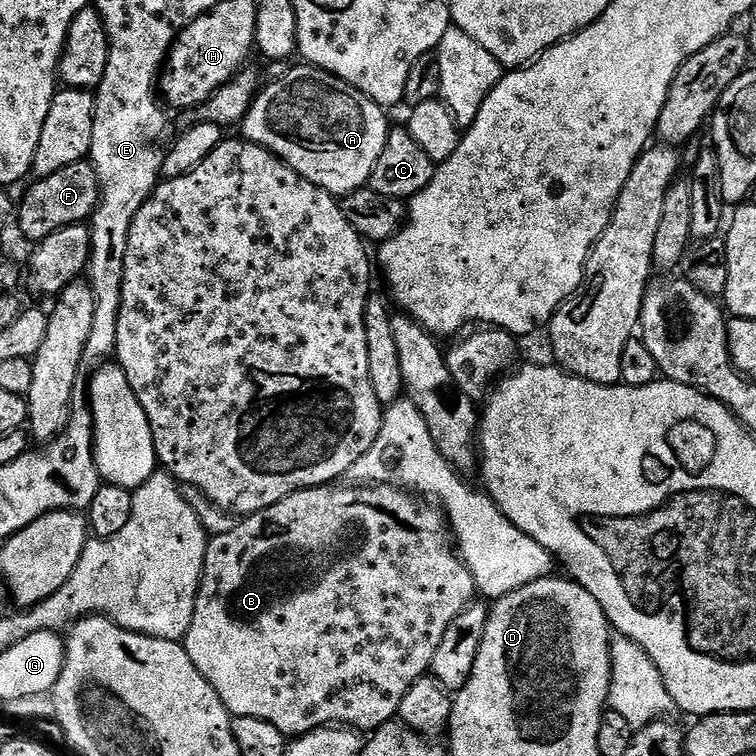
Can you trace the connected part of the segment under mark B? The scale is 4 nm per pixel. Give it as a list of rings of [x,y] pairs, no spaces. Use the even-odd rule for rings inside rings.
[[[391,484],[336,487],[340,486],[303,488],[266,510],[243,517],[230,534],[211,537],[200,575],[194,618],[182,641],[184,649],[190,654],[190,662],[198,666],[198,674],[214,686],[218,698],[222,698],[226,710],[233,717],[262,718],[262,722],[278,726],[285,738],[305,736],[315,728],[329,726],[347,726],[368,734],[384,724],[393,723],[400,711],[402,698],[406,698],[406,690],[429,675],[434,654],[450,622],[454,622],[454,618],[458,618],[458,614],[462,614],[462,610],[466,610],[478,596],[474,578],[454,547],[448,517],[435,503],[411,491],[394,488]]]

